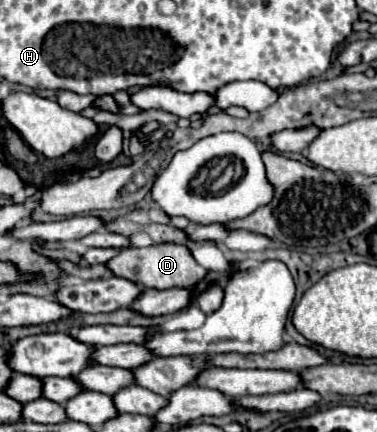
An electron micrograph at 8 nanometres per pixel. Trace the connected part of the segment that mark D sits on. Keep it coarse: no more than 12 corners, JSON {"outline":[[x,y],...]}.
{"outline":[[187,246],[123,248],[115,276],[157,290],[191,288],[207,274]]}

